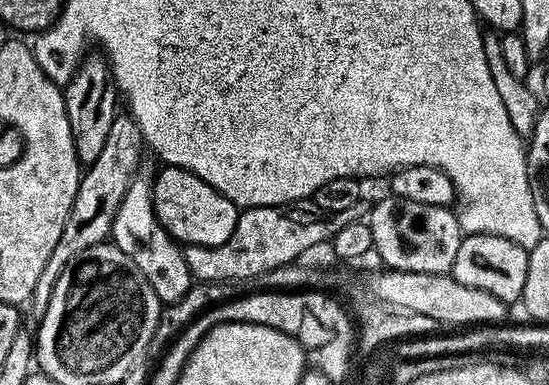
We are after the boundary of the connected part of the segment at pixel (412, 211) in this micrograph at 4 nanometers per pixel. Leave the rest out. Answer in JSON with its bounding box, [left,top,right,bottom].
[367,196,463,274]

